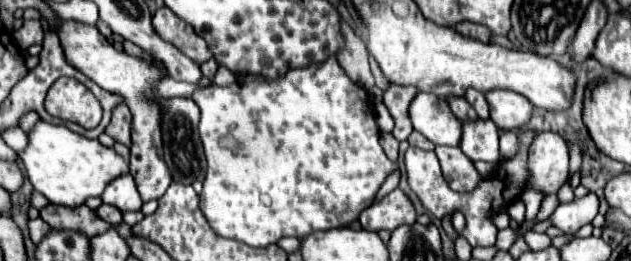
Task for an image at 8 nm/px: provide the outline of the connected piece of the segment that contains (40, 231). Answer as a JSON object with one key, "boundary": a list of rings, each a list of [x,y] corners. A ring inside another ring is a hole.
{"boundary":[[[36,218],[36,220],[30,220],[30,238],[34,244],[38,244],[42,238],[46,238],[50,232],[52,232],[52,226],[48,226],[42,218]]]}

